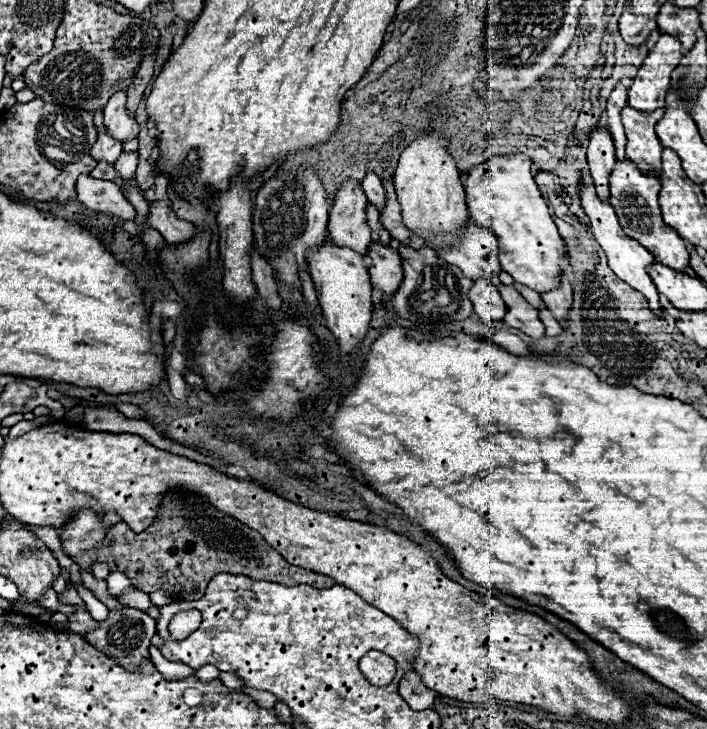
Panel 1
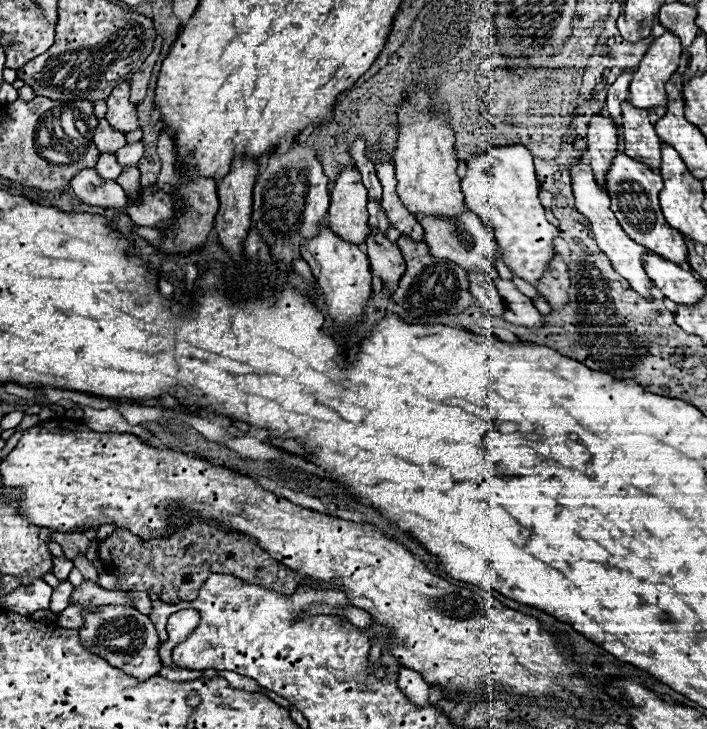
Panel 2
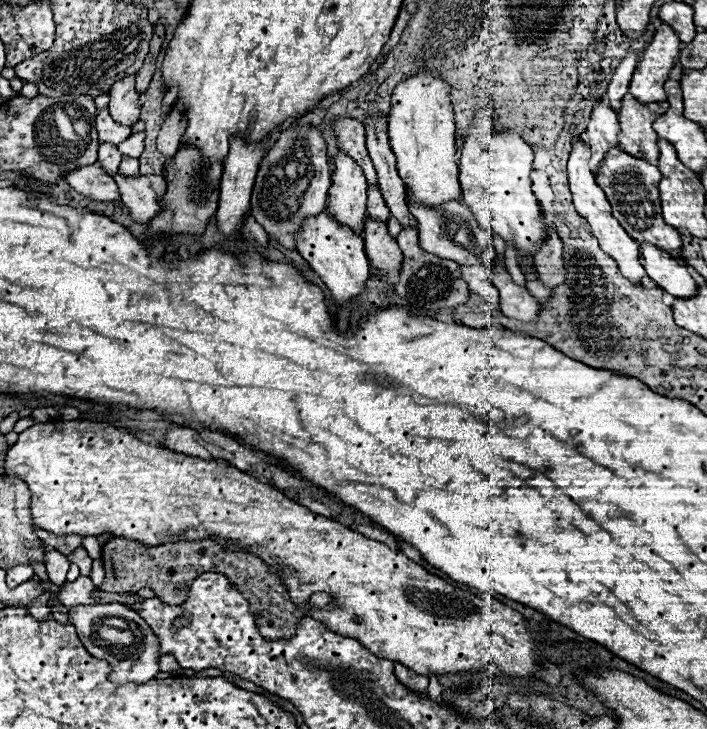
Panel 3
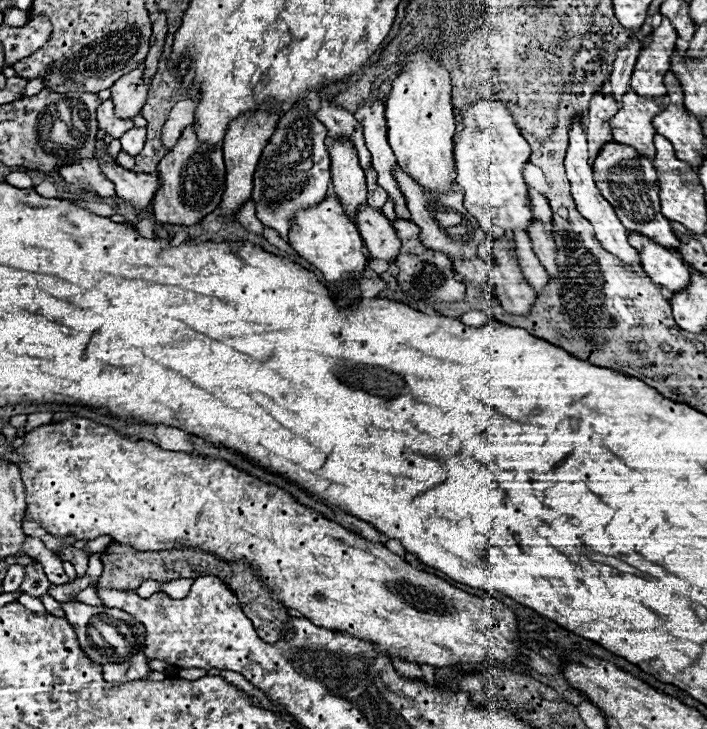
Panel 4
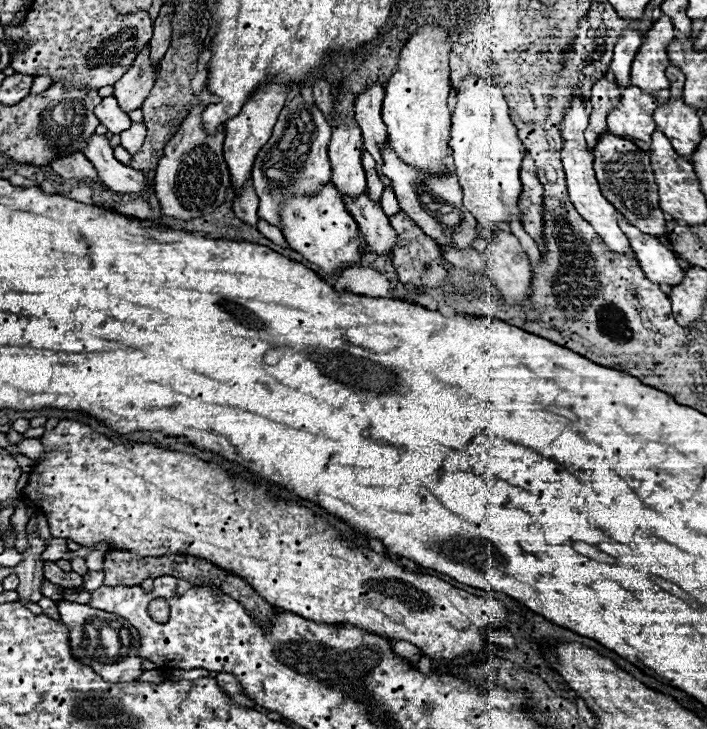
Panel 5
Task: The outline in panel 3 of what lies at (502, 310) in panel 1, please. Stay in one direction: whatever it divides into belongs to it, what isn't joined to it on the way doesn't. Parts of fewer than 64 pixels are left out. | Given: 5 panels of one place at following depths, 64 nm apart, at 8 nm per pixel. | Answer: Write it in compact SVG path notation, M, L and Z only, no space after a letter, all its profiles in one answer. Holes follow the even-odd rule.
M482 264L460 266L460 268L462 268L462 278L468 282L470 290L480 294L494 308L498 308L498 290L490 282L490 268L482 266Z

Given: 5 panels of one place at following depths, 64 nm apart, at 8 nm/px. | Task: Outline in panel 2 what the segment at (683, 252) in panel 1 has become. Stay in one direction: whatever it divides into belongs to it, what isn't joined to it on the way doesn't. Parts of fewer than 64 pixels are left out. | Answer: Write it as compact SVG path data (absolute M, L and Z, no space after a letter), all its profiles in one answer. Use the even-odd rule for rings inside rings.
M616 152L612 166L606 174L604 188L612 200L612 210L620 226L630 238L634 238L638 244L646 246L648 250L654 250L656 254L670 258L672 262L678 262L678 264L686 262L686 244L682 234L678 234L678 230L674 230L672 226L666 226L666 220L662 218L662 210L658 204L662 178L658 172L650 170L650 166L642 166L642 162L634 162L630 156L622 152Z

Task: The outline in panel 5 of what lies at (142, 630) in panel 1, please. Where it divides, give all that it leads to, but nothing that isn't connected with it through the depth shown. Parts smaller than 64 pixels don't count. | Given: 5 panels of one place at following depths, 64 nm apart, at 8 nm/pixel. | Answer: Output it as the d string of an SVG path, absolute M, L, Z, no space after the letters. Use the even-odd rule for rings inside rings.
M66 600L58 602L58 610L62 624L68 628L70 648L76 660L94 668L94 672L100 674L106 682L132 682L142 674L142 660L138 656L140 636L130 624L126 624L126 620L118 618L116 614L90 608L88 604L76 604Z

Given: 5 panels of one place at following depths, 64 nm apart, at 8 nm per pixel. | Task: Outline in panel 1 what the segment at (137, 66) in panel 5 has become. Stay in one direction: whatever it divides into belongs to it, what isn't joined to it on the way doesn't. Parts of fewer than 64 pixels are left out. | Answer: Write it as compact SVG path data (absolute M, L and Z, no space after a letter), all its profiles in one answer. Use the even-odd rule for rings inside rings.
M118 90L112 94L108 104L104 106L104 126L110 136L126 142L128 138L138 136L138 124L134 116L126 110L126 92Z

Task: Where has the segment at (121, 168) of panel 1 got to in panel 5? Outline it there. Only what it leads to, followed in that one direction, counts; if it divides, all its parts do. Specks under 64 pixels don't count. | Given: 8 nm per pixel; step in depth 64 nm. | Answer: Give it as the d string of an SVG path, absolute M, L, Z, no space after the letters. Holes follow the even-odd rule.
M132 122L132 128L130 130L124 130L122 134L122 146L130 152L130 154L136 154L146 138L146 130L144 130L144 124L142 122Z

